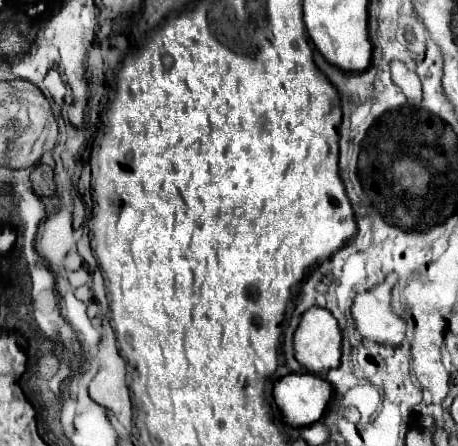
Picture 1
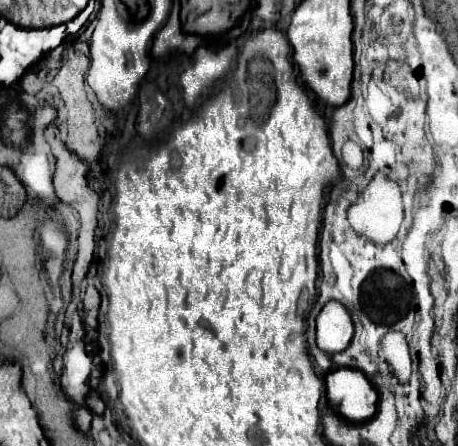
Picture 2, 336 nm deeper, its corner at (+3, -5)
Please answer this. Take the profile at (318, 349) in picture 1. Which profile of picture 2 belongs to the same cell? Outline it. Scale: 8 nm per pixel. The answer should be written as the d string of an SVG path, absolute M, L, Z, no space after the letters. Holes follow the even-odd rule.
M328 301L320 315L316 317L316 343L318 347L334 355L338 351L344 351L354 335L354 325L350 319L350 313L346 307L338 301Z

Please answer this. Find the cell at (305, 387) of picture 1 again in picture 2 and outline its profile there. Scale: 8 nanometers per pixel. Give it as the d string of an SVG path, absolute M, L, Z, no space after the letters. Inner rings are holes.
M338 367L326 375L326 387L328 403L344 419L360 423L376 413L376 387L362 371Z

